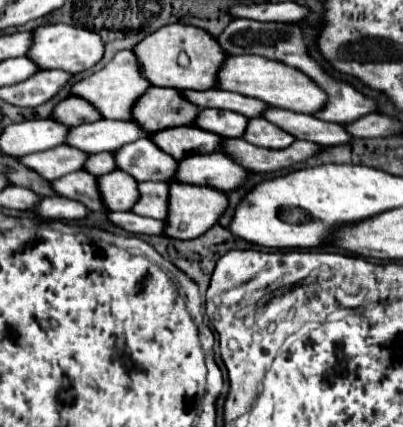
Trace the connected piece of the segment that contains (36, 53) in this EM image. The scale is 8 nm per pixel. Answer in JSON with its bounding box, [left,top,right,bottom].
[27,25,105,73]

